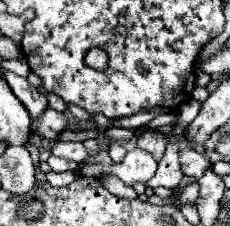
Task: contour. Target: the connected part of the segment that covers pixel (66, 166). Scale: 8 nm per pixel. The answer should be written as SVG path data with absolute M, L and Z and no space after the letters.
M50 156L48 158L48 164L50 164L50 168L54 170L54 172L66 172L66 170L76 170L76 162L72 162L72 160L64 160L64 158L54 158L54 156Z

